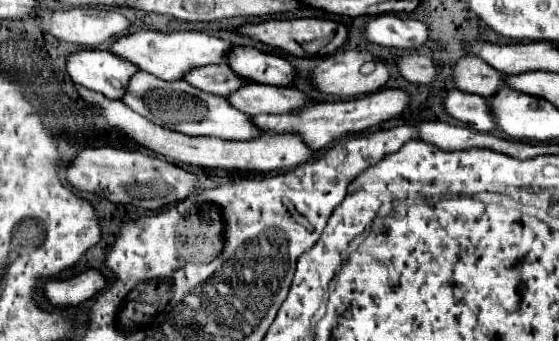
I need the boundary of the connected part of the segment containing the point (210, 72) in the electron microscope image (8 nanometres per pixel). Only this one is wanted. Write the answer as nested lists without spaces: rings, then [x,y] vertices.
[[[225,63],[195,67],[193,71],[189,71],[189,75],[185,75],[183,81],[187,81],[189,85],[193,85],[205,93],[221,95],[221,97],[227,97],[229,93],[237,91],[241,85],[249,83],[245,79],[239,79]]]

